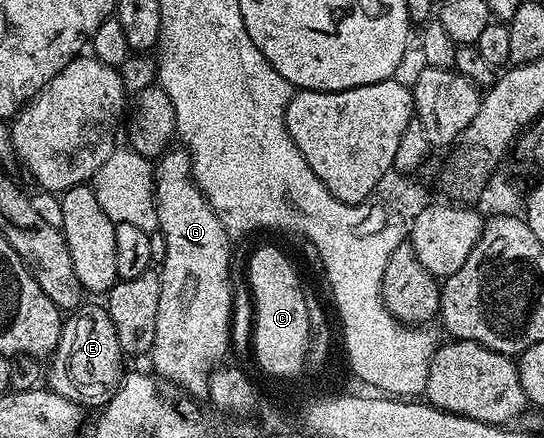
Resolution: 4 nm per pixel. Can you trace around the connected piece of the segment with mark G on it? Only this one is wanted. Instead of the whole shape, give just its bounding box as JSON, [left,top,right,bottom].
[150,148,233,396]

